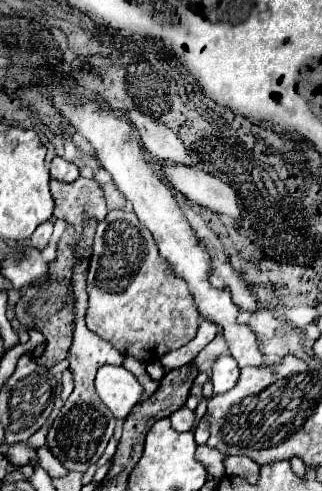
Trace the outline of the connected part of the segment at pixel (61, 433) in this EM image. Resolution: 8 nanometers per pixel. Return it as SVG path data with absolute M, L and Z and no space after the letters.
M78 255L78 263L74 267L74 277L72 277L74 297L76 297L76 329L74 329L74 343L68 353L70 369L74 373L74 391L64 403L64 407L60 409L58 417L54 419L48 431L48 449L70 471L86 471L92 463L96 463L100 455L104 453L110 437L114 435L116 419L112 417L108 407L98 399L98 393L94 389L94 377L102 365L108 365L108 363L122 365L122 359L124 359L108 341L102 341L98 335L88 331L84 323L86 309L88 309L86 267L88 267L88 261L82 255Z

